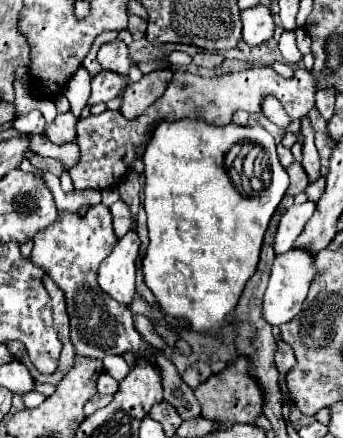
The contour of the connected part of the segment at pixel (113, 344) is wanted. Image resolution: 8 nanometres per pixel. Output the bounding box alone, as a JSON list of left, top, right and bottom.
[31,206,145,358]

